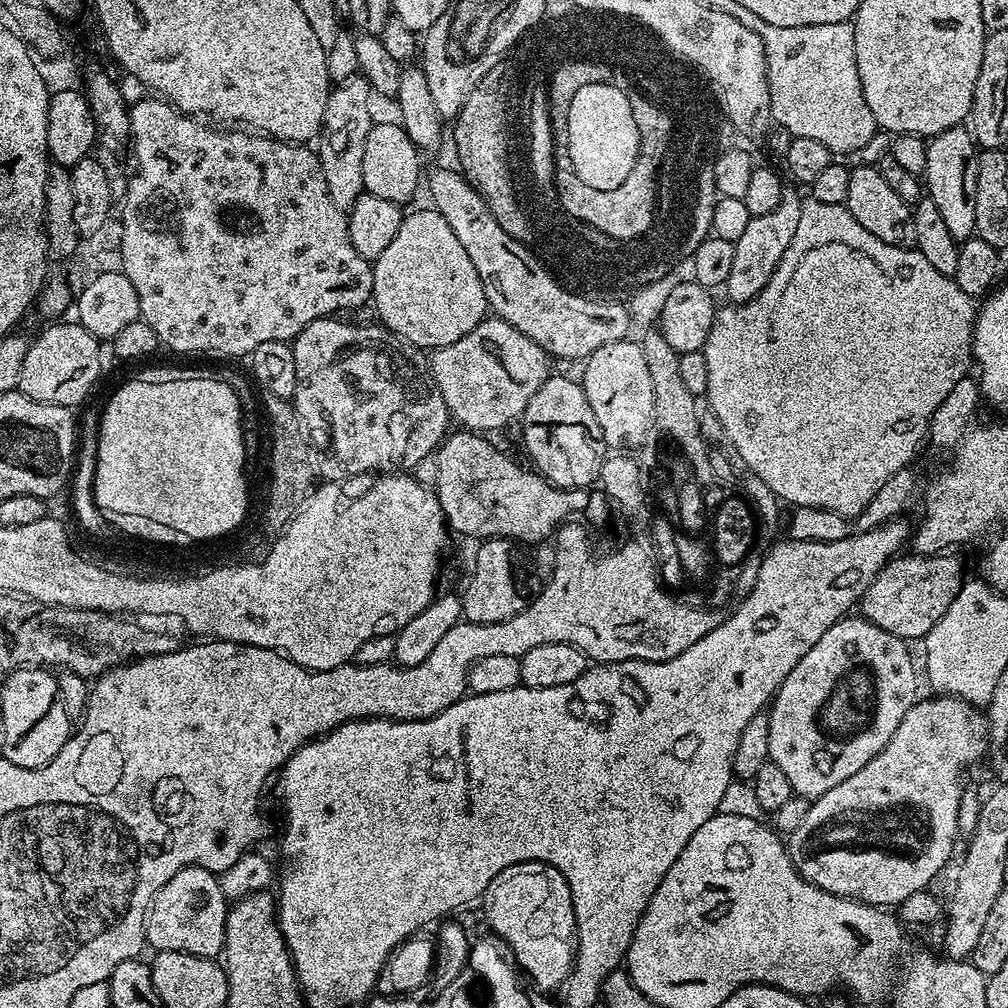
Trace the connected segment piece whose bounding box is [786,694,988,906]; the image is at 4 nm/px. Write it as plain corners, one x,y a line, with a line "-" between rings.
939,694
931,697
933,700
917,699
910,710
906,710
906,718
902,718
902,723
898,725
898,730
894,730
894,738
886,742
886,746
858,774
850,774
846,782
838,782
834,790
826,790
826,794
815,797
812,800
810,811
802,821
802,826
794,830
786,840
786,847
792,865
796,867
796,873
806,882
826,890
832,896
841,896
847,900
861,900
864,904
875,904
877,906
899,906
904,899
910,898
910,894
915,891
922,891
929,887
931,880
944,868
944,863
952,856
952,847
958,844
956,831
958,830
958,806
960,805
960,795
964,793
965,785
960,784
960,775
964,772
968,760
976,756
976,744
983,745
988,735
988,722
983,715
980,716
973,705
967,704
965,700
957,700
955,696
941,696

